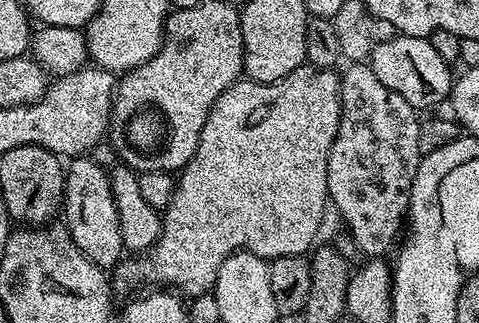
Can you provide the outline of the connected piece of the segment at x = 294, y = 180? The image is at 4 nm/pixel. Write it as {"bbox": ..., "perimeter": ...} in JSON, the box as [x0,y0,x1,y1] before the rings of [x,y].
{"bbox":[133,65,341,297],"perimeter":[[[303,65],[299,69],[287,73],[287,77],[274,83],[255,83],[252,81],[232,83],[215,101],[215,105],[203,125],[203,133],[195,153],[176,176],[173,196],[163,212],[159,241],[155,241],[155,245],[140,257],[134,258],[137,259],[133,263],[134,277],[142,279],[145,283],[153,283],[149,285],[168,285],[174,292],[180,293],[182,296],[194,297],[214,290],[219,267],[223,265],[223,261],[226,261],[227,257],[231,257],[237,251],[249,251],[268,261],[288,255],[305,255],[318,242],[318,240],[316,241],[317,230],[320,229],[321,222],[325,219],[325,207],[327,211],[329,203],[327,157],[331,153],[331,145],[337,136],[340,120],[341,80],[338,72],[328,67]]]}

